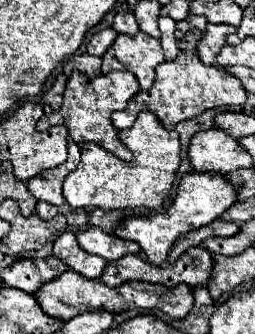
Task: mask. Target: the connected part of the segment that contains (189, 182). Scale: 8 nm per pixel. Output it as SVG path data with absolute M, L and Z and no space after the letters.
M192 171L192 173L186 173L182 177L182 181L178 185L176 199L166 213L152 215L152 217L132 217L132 219L124 221L122 225L118 225L114 233L120 235L122 239L136 241L152 265L162 265L168 259L172 245L180 235L220 219L222 213L236 203L236 199L238 199L236 185L228 183L226 175L220 175L214 171L210 171L210 173Z

